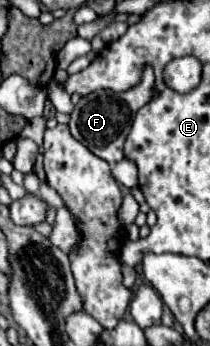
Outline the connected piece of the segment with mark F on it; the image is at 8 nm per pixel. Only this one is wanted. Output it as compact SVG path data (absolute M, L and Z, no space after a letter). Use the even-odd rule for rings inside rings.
M144 68L144 76L142 82L128 90L128 92L112 92L112 90L96 90L92 94L86 94L78 100L78 104L74 106L72 114L70 114L70 134L82 142L90 152L94 152L98 158L106 160L108 164L116 164L118 160L124 158L122 146L124 140L130 132L130 126L134 122L136 112L148 104L152 98L156 96L156 88L154 88L154 72L152 68Z

